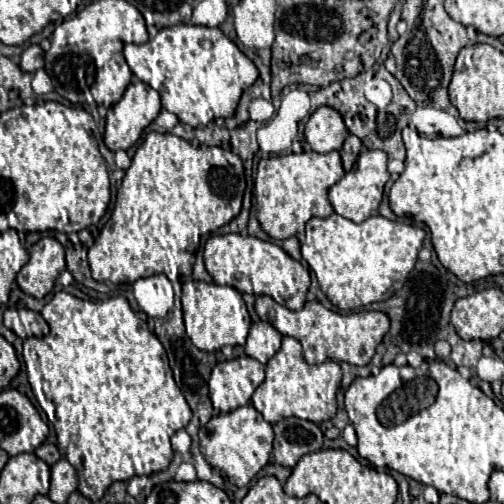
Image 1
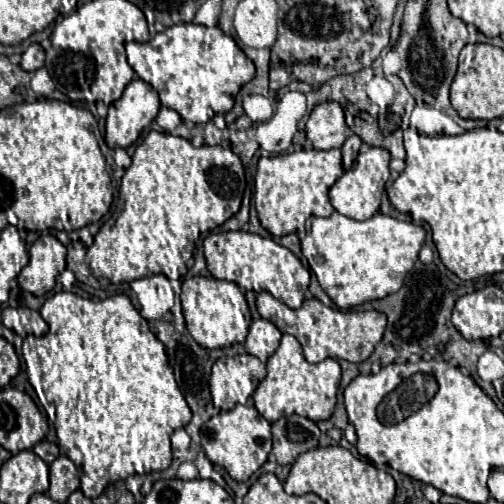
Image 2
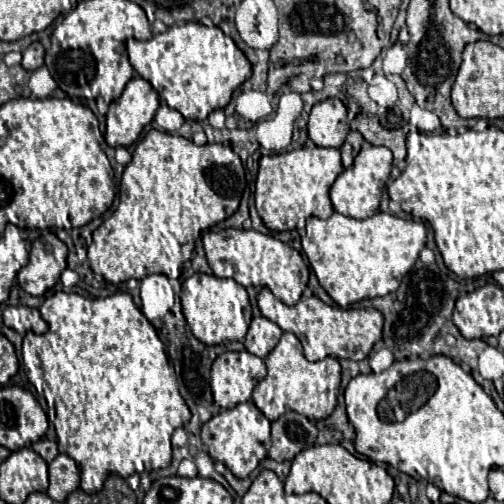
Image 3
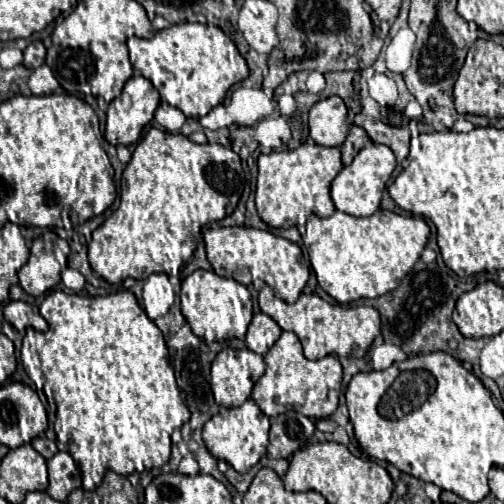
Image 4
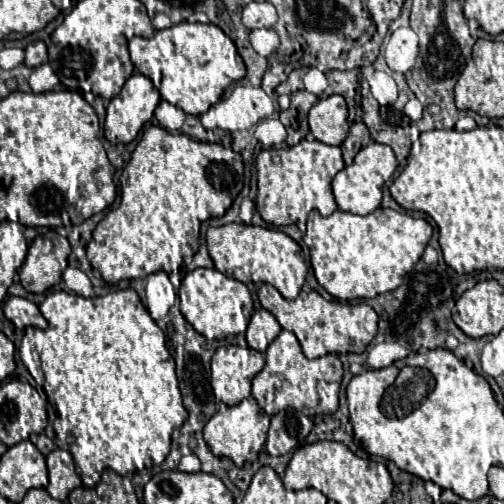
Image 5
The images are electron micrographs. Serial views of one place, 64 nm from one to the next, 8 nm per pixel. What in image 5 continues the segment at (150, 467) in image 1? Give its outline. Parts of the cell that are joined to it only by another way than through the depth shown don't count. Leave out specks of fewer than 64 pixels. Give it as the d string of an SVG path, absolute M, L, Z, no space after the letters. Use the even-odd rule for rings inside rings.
M126 288L92 298L56 290L40 304L40 312L48 320L48 328L25 329L20 358L36 383L46 391L48 405L56 409L55 444L72 454L84 486L94 488L106 468L122 476L140 471L140 458L146 468L160 466L170 452L172 430L184 424L188 412L182 406L176 364L166 348L166 336L152 316L148 316L136 290Z

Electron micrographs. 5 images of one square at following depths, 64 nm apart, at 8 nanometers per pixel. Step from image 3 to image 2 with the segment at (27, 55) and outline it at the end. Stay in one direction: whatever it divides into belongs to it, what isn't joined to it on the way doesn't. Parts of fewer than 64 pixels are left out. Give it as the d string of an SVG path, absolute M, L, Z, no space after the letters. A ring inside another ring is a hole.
M30 44L28 50L22 54L22 62L20 66L26 70L26 72L34 72L38 68L44 66L44 50L40 44Z

